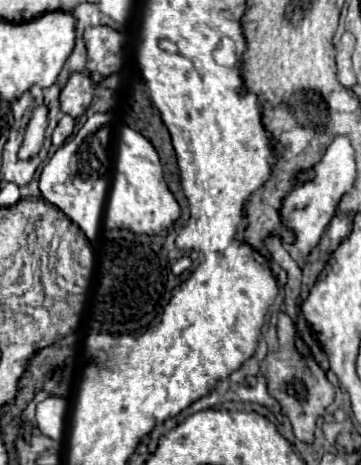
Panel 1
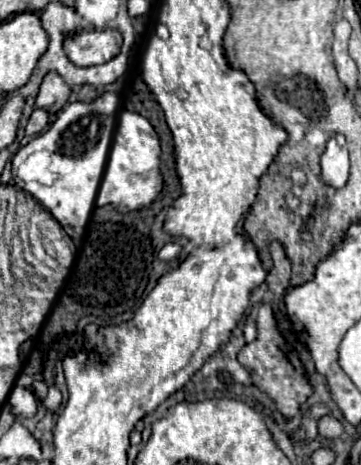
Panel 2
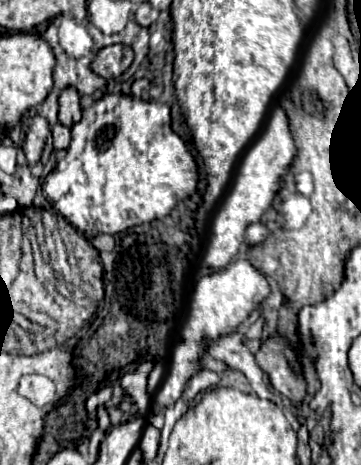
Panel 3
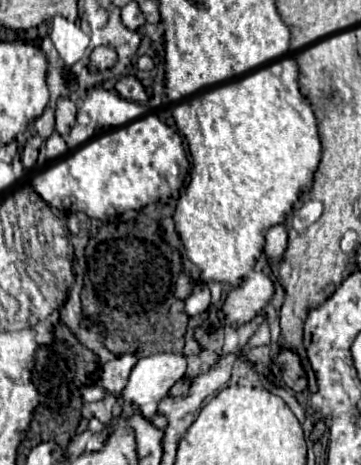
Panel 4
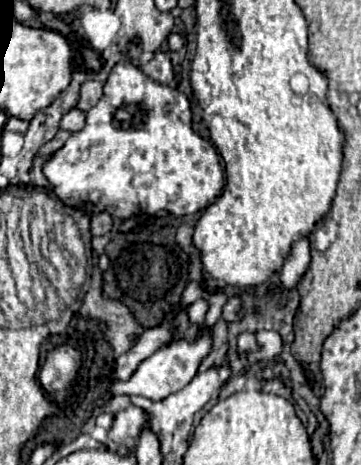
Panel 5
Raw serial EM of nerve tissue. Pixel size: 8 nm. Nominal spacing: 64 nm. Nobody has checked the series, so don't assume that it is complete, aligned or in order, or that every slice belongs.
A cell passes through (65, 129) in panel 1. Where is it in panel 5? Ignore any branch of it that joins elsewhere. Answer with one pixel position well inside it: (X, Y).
(74, 121)

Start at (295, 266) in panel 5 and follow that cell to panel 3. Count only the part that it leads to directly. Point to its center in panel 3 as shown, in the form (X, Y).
(258, 232)

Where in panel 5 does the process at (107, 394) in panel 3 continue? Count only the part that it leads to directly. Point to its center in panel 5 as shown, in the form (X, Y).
(169, 370)

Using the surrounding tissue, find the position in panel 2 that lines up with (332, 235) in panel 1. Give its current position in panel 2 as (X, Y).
(322, 234)

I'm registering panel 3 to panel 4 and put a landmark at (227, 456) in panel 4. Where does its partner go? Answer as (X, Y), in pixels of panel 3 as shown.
(216, 457)

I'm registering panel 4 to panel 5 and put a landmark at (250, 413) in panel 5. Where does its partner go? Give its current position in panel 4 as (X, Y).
(245, 406)

